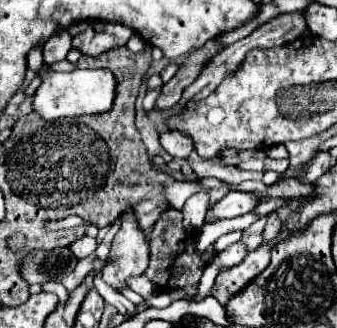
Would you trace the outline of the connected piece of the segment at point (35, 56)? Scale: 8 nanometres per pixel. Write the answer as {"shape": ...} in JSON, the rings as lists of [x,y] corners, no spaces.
{"shape":[[[32,48],[30,54],[28,54],[28,68],[32,72],[38,72],[42,68],[42,48]]]}

